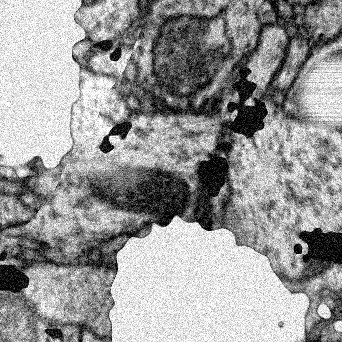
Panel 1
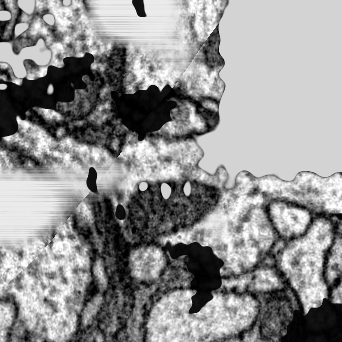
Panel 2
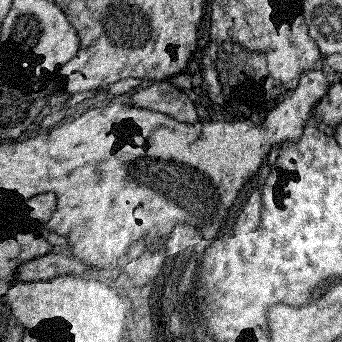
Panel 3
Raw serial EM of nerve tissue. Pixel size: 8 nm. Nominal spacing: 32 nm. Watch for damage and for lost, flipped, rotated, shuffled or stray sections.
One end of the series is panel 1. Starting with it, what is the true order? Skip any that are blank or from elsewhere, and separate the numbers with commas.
1, 3, 2

